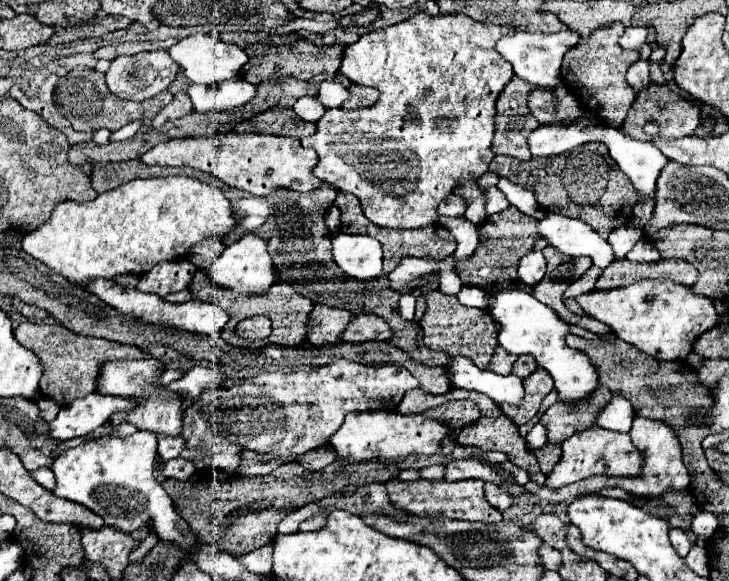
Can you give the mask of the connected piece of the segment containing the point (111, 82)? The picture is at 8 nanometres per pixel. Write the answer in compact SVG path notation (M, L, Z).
M153 50L153 52L141 52L135 56L117 56L111 62L111 68L107 70L107 86L109 90L125 100L147 100L155 94L167 90L167 86L175 80L179 66L171 60L167 50Z

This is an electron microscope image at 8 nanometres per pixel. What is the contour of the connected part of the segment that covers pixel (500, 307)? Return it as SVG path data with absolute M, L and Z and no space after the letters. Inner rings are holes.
M501 290L497 296L491 298L489 314L491 314L493 322L497 322L501 326L499 344L507 352L511 352L515 356L531 354L535 358L535 362L553 376L555 390L559 394L559 402L577 404L577 402L587 400L595 392L595 388L599 386L597 366L591 362L591 358L587 354L583 354L581 350L569 348L565 344L567 334L579 334L581 338L593 338L591 332L559 320L551 308L547 308L535 296L531 296L529 292L523 292L523 290Z

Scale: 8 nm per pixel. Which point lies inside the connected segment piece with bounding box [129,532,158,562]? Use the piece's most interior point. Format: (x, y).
(150, 541)

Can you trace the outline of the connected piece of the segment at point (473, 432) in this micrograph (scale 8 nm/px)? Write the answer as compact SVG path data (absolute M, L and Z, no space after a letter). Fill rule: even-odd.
M461 390L461 396L475 396L475 404L481 408L481 418L475 422L475 424L469 424L469 426L463 426L461 434L459 434L459 442L463 446L477 446L477 448L483 448L483 450L499 450L503 454L509 456L511 464L515 464L517 468L523 468L529 478L537 484L545 484L545 476L541 474L539 466L537 466L537 458L535 454L527 448L527 440L519 434L517 430L517 424L511 422L499 406L495 406L495 402L491 402L491 398L479 394L479 392L465 392Z

